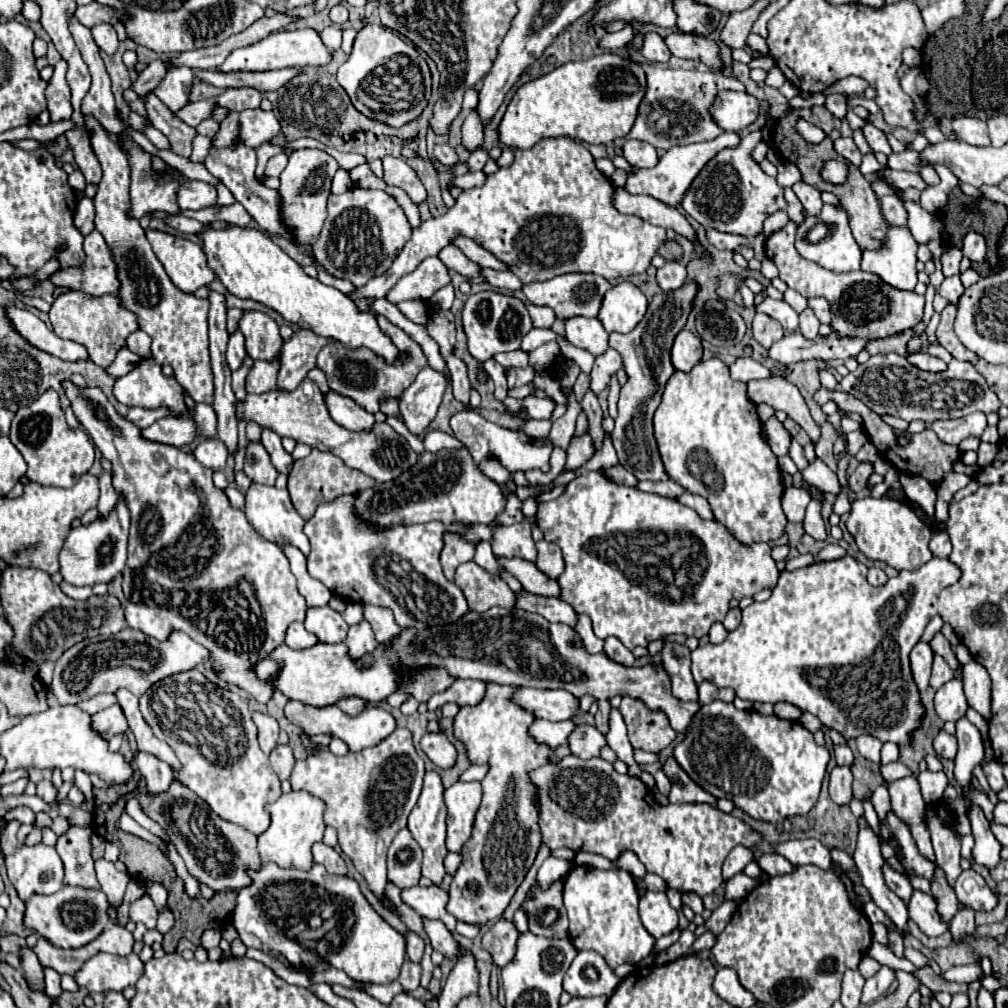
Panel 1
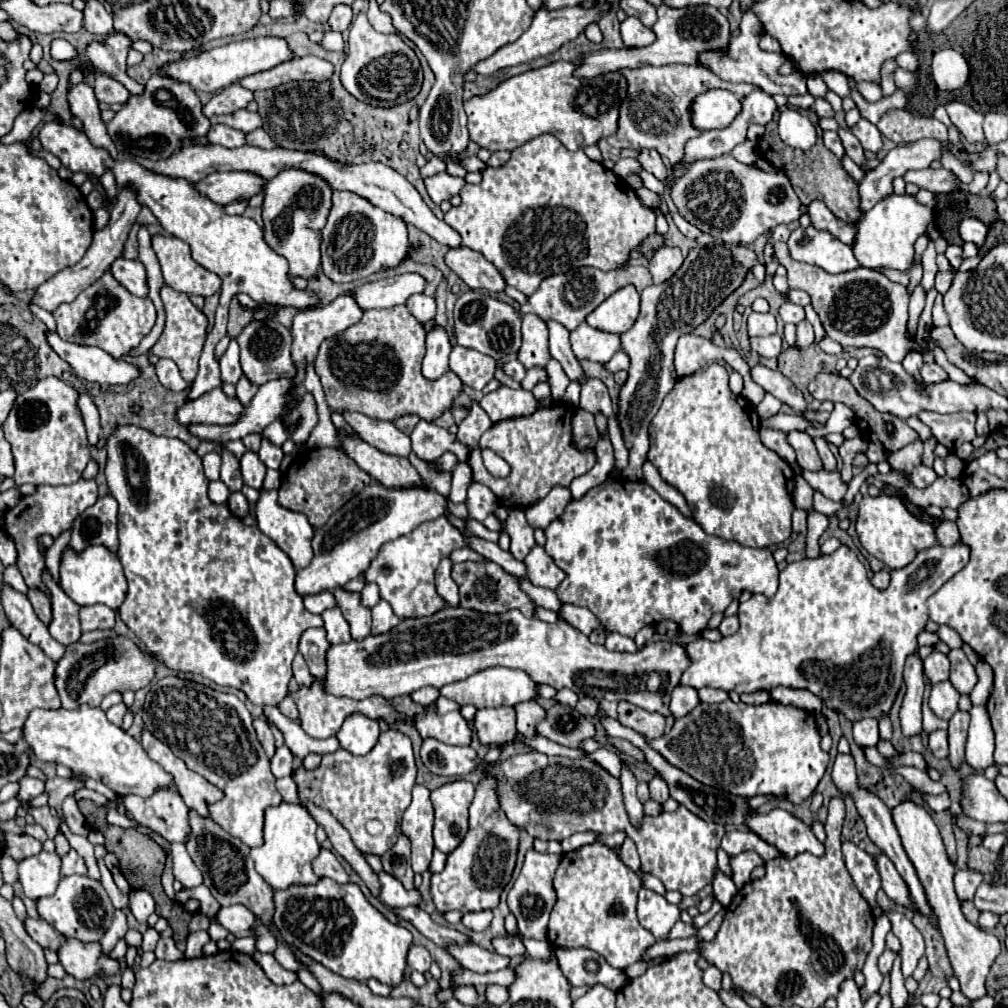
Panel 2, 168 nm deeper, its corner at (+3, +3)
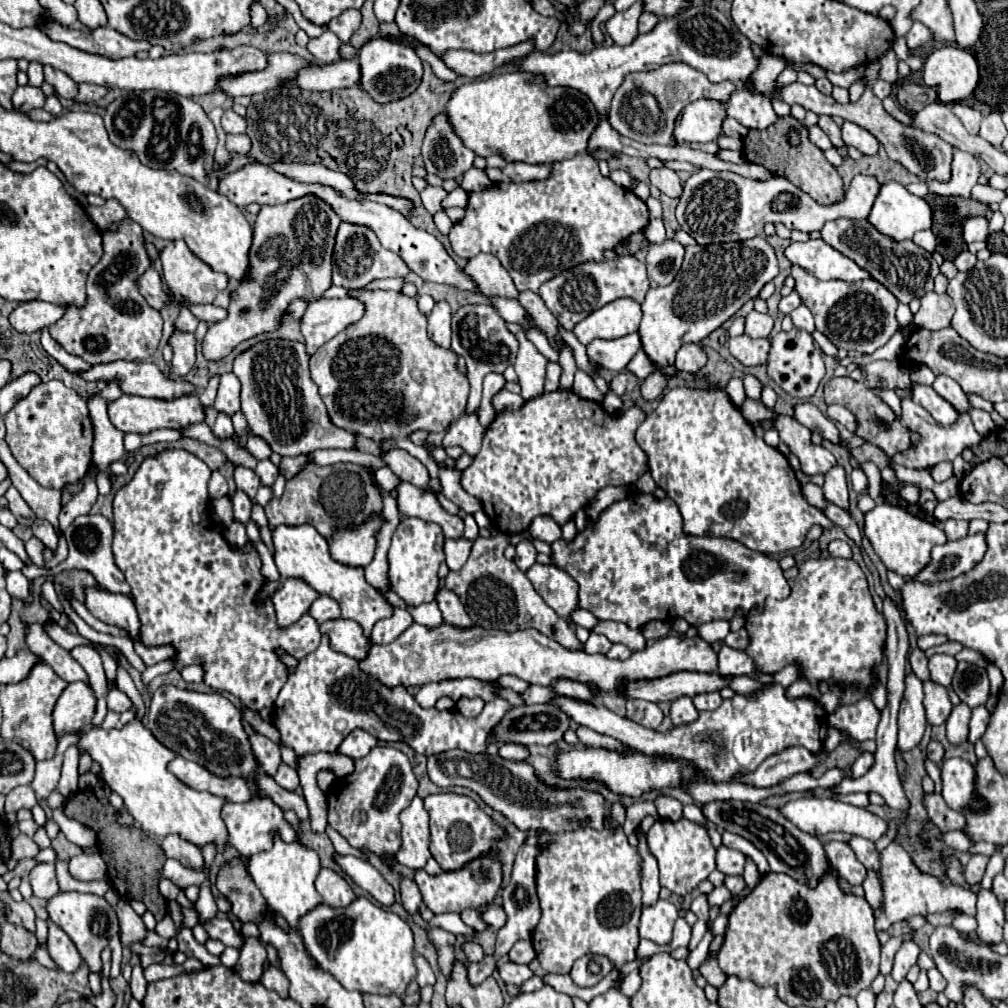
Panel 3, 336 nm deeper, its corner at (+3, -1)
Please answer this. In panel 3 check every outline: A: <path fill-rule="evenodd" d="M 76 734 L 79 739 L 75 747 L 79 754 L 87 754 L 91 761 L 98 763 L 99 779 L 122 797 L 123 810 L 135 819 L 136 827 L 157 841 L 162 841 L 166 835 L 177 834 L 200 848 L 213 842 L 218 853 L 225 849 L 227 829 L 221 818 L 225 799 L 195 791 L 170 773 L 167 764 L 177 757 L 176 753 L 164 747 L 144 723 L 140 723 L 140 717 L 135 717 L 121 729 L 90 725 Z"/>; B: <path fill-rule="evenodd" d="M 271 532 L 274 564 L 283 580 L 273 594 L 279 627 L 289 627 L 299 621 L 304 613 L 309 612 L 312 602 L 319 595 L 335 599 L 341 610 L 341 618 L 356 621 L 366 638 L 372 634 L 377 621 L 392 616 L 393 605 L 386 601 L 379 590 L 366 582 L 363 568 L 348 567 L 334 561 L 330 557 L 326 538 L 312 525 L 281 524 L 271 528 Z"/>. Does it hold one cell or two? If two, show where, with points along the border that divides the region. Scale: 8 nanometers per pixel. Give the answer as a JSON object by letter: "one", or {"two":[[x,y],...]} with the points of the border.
{"A":"one","B":{"two":[[282,579],[291,576],[303,578],[319,594]]}}

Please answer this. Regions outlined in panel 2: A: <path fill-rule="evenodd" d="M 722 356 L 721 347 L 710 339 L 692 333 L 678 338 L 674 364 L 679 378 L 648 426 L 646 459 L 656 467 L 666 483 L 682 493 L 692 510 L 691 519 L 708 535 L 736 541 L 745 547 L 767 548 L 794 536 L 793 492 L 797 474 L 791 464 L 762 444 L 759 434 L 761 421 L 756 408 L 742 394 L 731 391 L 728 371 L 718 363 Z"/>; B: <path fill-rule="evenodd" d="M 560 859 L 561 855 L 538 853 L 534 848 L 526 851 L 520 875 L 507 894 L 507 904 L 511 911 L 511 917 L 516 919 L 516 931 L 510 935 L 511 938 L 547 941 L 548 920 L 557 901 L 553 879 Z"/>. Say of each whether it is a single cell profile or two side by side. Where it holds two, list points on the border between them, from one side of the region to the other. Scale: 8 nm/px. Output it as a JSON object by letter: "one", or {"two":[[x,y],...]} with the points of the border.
{"A":{"two":[[717,361],[711,361],[699,370],[679,377]]},"B":"one"}

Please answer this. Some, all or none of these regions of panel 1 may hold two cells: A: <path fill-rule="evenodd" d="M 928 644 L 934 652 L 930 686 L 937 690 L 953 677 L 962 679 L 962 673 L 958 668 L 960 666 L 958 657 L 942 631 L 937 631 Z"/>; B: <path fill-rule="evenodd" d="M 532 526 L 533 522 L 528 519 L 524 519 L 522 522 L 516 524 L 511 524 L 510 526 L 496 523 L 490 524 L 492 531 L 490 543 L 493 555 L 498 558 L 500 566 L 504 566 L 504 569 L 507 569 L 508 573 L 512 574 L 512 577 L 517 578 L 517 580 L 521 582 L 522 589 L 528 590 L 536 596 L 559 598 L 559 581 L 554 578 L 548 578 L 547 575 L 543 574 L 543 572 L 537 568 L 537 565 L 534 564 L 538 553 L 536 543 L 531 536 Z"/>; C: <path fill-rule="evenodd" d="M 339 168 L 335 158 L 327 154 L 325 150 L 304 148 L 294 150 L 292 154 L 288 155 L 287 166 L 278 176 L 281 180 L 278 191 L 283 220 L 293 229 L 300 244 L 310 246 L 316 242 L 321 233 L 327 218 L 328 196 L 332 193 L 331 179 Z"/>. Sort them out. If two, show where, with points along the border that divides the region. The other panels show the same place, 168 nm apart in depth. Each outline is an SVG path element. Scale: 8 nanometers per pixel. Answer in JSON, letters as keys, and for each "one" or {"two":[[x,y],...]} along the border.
{"A":{"two":[[934,655],[939,654],[945,660],[954,677]]},"B":{"two":[[498,558],[521,557],[533,562]]},"C":"one"}

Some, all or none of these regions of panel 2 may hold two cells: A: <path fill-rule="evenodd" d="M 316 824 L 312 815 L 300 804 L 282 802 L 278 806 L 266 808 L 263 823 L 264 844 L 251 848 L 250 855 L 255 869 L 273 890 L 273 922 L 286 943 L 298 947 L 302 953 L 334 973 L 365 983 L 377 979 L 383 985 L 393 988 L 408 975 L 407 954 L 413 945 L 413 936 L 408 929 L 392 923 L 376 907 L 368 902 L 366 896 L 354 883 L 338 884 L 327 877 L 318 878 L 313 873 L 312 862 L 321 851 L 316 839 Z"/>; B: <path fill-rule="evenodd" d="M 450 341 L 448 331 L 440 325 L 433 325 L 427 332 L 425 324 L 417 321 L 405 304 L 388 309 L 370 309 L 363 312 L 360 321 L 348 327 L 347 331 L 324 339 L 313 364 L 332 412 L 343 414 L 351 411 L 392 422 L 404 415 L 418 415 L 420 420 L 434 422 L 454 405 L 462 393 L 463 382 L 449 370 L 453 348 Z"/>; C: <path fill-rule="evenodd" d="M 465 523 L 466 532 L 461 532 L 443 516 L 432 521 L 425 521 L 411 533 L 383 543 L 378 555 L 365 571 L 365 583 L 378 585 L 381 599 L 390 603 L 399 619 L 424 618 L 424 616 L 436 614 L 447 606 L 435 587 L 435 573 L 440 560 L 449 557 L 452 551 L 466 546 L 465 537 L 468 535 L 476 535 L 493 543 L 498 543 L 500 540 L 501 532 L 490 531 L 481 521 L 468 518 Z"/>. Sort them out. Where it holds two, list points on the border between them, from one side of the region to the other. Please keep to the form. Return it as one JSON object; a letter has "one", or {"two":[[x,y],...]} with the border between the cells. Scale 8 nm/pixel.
{"A":{"two":[[319,879],[312,884],[294,884],[283,890],[273,891]]},"B":{"two":[[426,331],[421,373],[425,378],[432,379],[449,370]]},"C":"one"}

